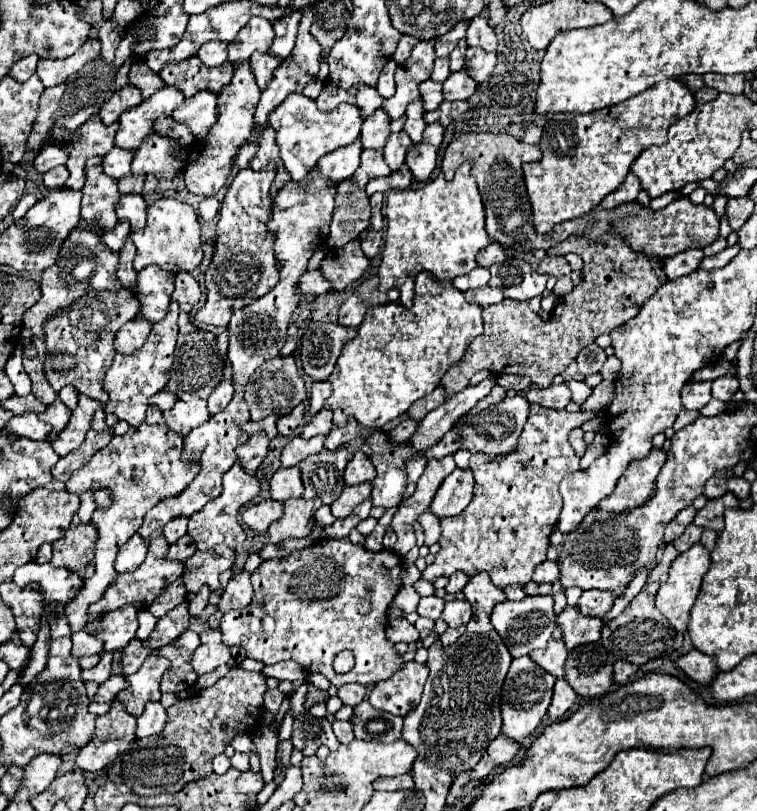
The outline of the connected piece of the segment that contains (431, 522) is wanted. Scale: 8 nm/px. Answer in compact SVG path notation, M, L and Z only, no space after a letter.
M428 509L424 511L424 515L420 515L420 525L424 529L424 545L431 546L435 543L438 543L440 539L440 519Z

